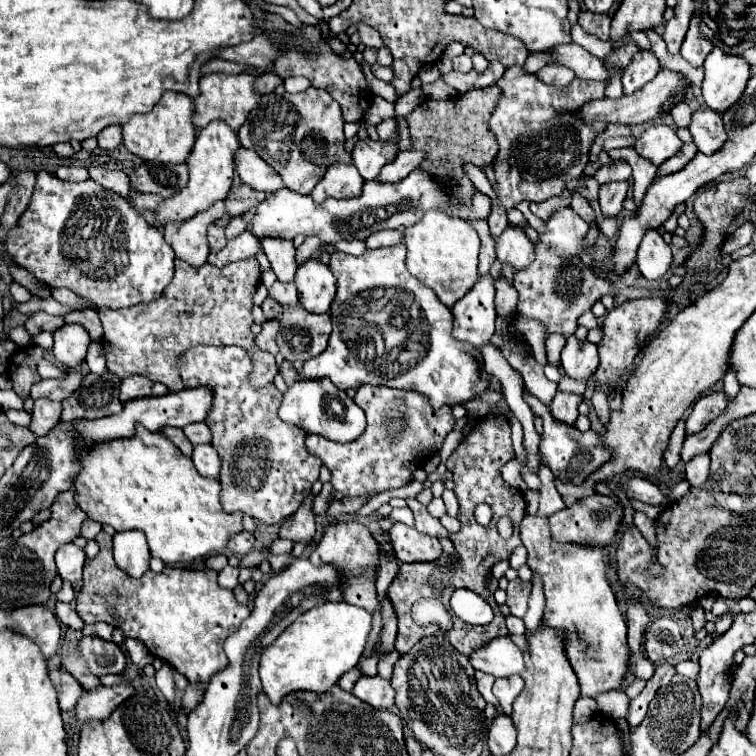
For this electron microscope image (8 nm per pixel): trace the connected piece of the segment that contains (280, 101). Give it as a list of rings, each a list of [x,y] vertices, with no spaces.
[[[306,89],[302,93],[268,93],[260,105],[252,109],[246,123],[238,131],[242,147],[256,151],[296,193],[310,195],[314,185],[334,163],[352,163],[344,149],[344,119],[338,101],[324,89]]]

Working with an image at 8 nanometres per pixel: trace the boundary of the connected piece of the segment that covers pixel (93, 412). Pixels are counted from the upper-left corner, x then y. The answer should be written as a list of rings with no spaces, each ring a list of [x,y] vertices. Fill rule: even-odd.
[[[88,373],[80,385],[80,389],[76,389],[76,393],[72,393],[72,397],[64,399],[64,411],[62,411],[62,421],[72,421],[72,419],[100,419],[106,415],[114,415],[120,413],[122,403],[118,399],[118,389],[120,389],[120,379],[112,373],[104,373],[104,375],[94,375]]]

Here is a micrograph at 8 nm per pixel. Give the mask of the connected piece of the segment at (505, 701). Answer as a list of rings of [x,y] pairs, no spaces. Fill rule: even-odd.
[[[518,675],[508,677],[508,679],[496,679],[496,683],[494,683],[494,695],[498,697],[500,707],[502,707],[502,711],[506,715],[512,713],[512,703],[522,693],[522,689],[524,689],[524,681]]]

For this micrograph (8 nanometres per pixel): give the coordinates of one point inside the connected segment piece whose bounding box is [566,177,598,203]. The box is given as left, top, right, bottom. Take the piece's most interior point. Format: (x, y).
(588, 188)

